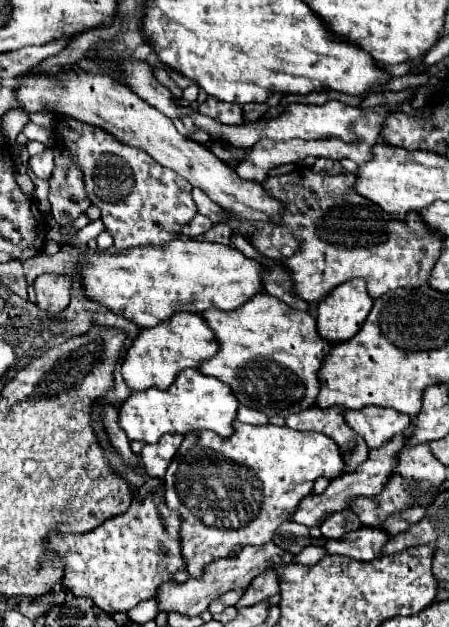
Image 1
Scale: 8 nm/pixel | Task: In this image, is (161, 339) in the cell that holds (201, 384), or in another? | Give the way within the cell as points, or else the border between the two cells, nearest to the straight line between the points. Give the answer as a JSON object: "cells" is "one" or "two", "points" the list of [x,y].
{"cells":"two","points":[[133,391],[144,391],[155,387],[158,390],[168,389],[174,383],[174,380],[177,380],[178,374],[182,370],[186,368],[199,368]]}

